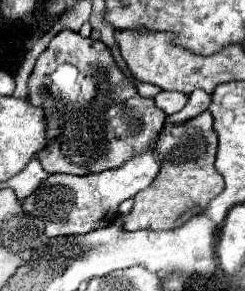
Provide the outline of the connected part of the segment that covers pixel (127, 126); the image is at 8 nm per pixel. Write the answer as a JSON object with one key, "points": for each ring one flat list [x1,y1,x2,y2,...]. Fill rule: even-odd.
{"points":[[62,29,40,55,28,79,28,101,44,109,46,149,38,151,36,159,48,173,90,175,116,169,132,155,142,153,158,137,166,121,166,113,152,99,140,97,102,41,84,39,70,29],[64,63,74,65,78,77,70,85,52,85,52,73]]}

